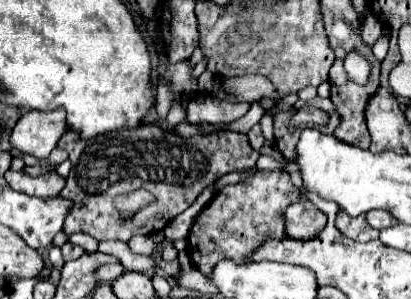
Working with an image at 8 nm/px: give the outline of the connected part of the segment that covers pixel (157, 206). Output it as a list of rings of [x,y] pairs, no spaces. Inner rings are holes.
[[[154,124],[110,130],[92,140],[84,140],[78,132],[68,130],[60,138],[58,146],[70,154],[72,162],[66,186],[60,192],[62,198],[72,202],[64,220],[64,232],[68,236],[74,232],[86,232],[96,240],[124,242],[138,234],[160,232],[164,224],[182,214],[210,182],[230,172],[250,170],[258,160],[258,152],[250,148],[246,134],[226,130],[204,138],[182,138],[176,132],[162,130]],[[138,188],[152,192],[155,201],[122,224],[118,210],[114,208],[114,196]]]

